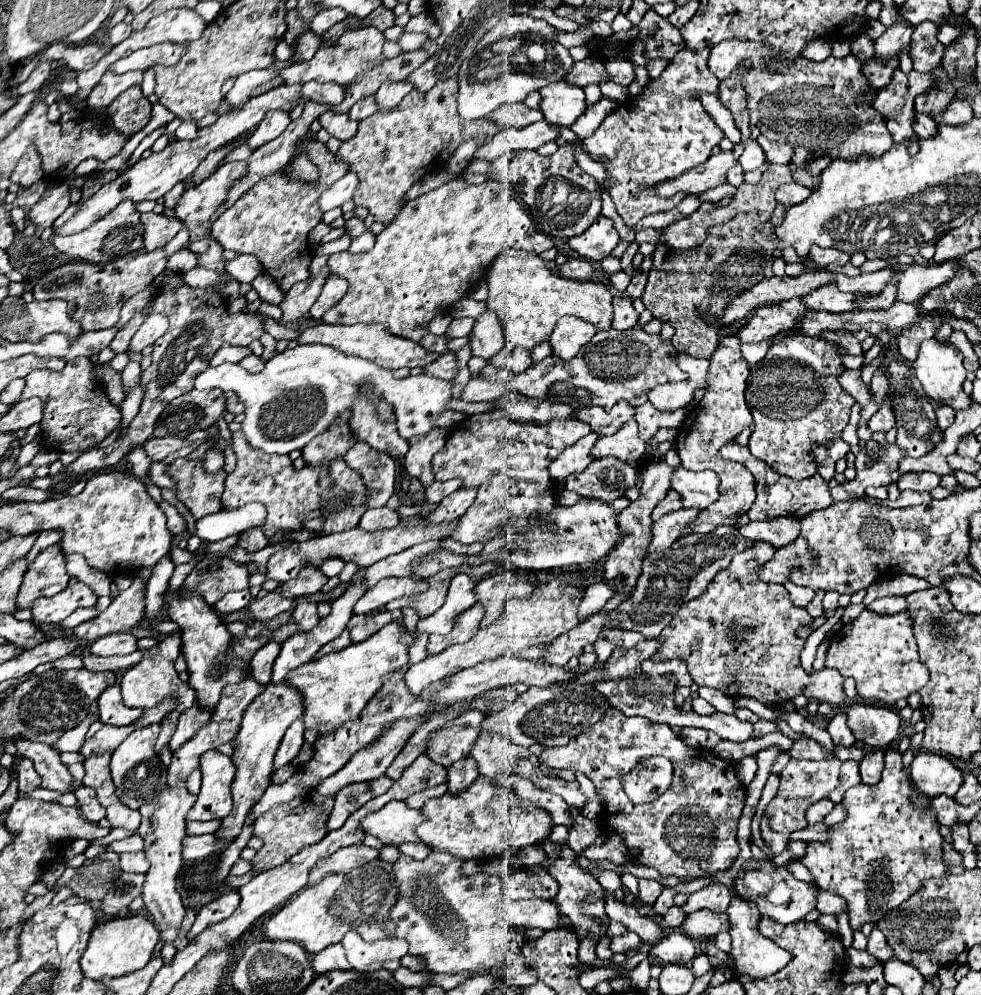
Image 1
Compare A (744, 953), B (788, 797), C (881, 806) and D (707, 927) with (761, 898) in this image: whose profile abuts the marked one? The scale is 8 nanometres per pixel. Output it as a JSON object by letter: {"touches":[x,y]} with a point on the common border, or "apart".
{"A":{"touches":[748,901]},"B":"apart","C":{"touches":[815,884]},"D":"apart"}

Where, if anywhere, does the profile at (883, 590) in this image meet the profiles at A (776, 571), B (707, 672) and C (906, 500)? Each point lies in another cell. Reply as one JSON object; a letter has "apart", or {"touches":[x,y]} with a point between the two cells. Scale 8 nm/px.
{"A":"apart","B":"apart","C":"apart"}

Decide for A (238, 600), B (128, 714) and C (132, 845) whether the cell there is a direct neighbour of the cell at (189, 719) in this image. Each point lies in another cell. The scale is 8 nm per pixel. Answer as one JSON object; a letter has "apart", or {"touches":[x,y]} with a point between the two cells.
{"A":"apart","B":"apart","C":"apart"}

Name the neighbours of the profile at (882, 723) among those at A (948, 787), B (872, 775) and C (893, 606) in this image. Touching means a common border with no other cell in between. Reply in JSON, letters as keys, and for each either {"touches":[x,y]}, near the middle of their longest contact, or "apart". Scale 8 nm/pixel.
{"A":"apart","B":{"touches":[876,749]},"C":"apart"}

